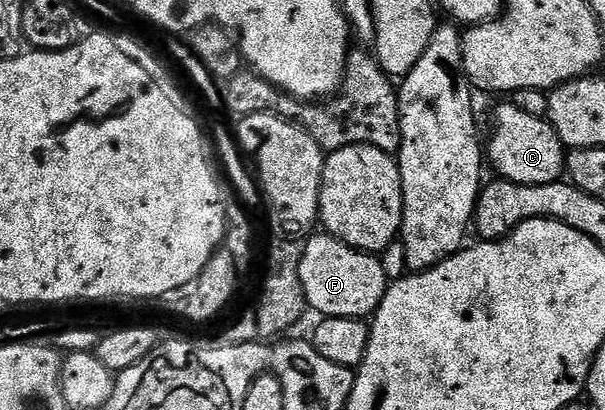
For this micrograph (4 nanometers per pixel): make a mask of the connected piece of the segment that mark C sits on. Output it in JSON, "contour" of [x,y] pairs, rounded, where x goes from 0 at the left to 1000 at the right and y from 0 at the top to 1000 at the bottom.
{"contour":[[[843,244],[835,246],[835,259],[820,268],[820,290],[813,298],[813,339],[803,346],[803,385],[821,415],[825,432],[836,444],[863,449],[864,454],[888,454],[889,449],[909,449],[927,441],[936,424],[936,359],[931,341],[922,332],[919,315],[904,288],[876,283],[863,273]]]}

